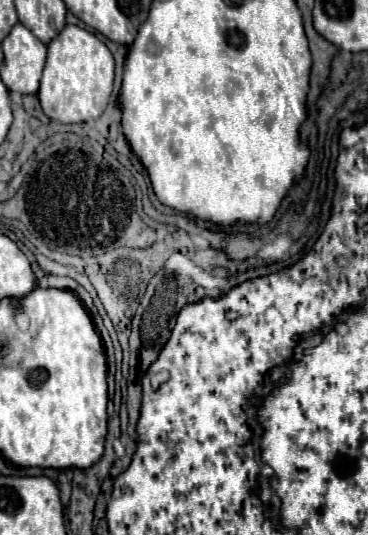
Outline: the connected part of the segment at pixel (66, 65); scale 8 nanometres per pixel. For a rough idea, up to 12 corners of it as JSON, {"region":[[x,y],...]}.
{"region":[[66,24],[48,44],[40,106],[52,120],[96,120],[114,58]]}

